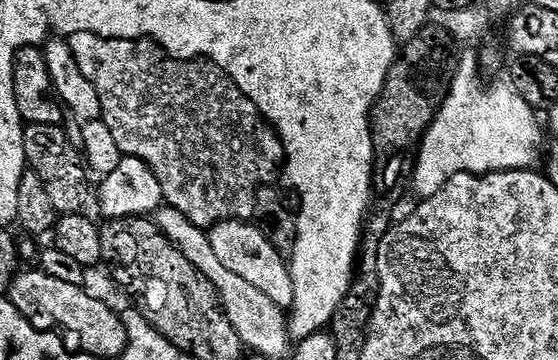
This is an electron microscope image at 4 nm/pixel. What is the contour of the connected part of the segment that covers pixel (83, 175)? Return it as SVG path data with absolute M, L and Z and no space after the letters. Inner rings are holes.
M27 124L24 129L24 157L32 172L42 177L42 185L46 185L46 193L50 196L57 216L78 215L85 210L90 171L81 152L70 145L63 126Z

